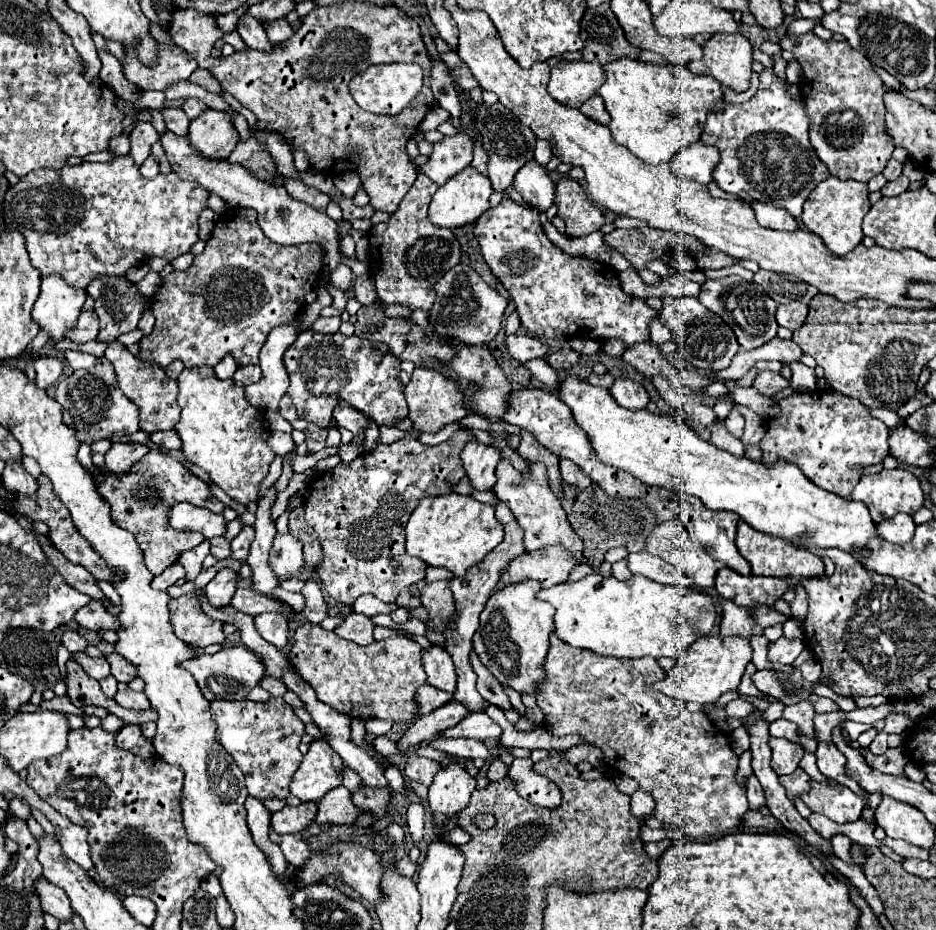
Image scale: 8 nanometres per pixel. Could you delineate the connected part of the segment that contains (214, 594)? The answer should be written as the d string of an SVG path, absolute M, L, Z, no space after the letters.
M229 568L219 570L217 576L205 586L207 600L215 608L229 606L235 590L237 590L237 574L233 570L229 570Z

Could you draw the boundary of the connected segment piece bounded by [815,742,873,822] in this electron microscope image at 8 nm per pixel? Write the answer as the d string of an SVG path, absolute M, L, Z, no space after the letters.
M819 742L815 756L817 756L817 766L819 766L819 770L821 770L827 778L833 778L833 780L837 780L839 784L845 784L847 788L851 788L851 790L865 802L865 808L863 808L863 816L861 816L861 818L863 818L865 822L873 820L873 810L867 806L867 804L869 804L869 794L867 794L865 790L861 790L861 786L859 786L855 780L851 780L851 778L845 776L845 770L843 770L843 768L845 768L845 756L837 750L837 746L835 746L835 744Z

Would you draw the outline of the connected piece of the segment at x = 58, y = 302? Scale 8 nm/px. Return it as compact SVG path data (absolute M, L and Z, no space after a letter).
M57 276L41 280L41 294L33 306L33 320L49 334L51 340L67 338L67 332L77 326L85 290L73 290Z

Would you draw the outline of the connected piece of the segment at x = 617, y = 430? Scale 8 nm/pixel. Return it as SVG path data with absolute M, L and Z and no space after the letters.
M579 376L559 380L553 392L573 412L575 422L587 432L597 458L609 466L617 466L645 484L657 484L675 492L697 496L711 510L737 512L753 530L783 538L793 544L815 544L819 548L839 548L847 554L869 558L869 540L877 536L873 522L863 502L845 500L815 486L799 466L777 462L773 468L763 462L753 462L747 456L737 458L703 438L689 426L669 416L649 414L647 410L625 410L617 406L609 390L593 386Z

